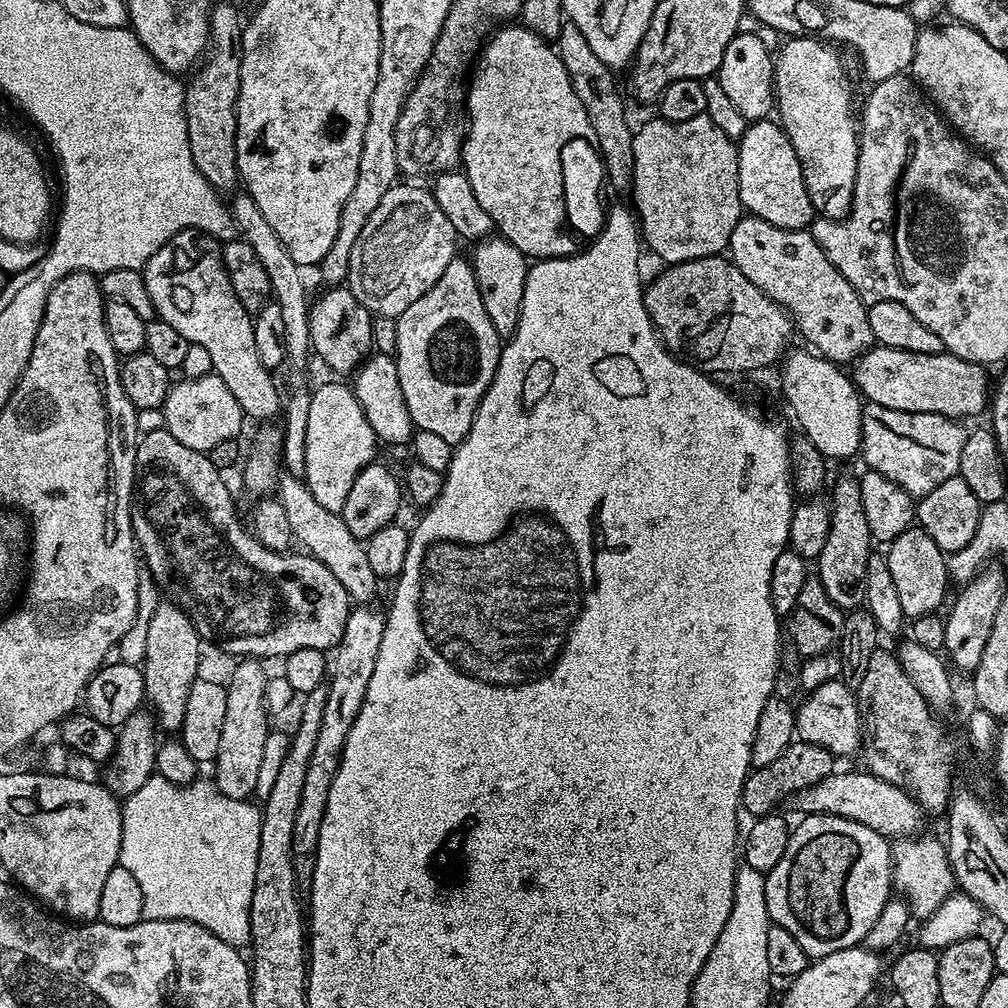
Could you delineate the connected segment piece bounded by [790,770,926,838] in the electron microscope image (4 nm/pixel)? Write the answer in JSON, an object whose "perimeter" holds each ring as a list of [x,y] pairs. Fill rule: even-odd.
{"perimeter":[[[833,771],[814,786],[796,792],[790,797],[790,804],[800,811],[800,814],[823,814],[825,816],[845,816],[854,822],[862,822],[862,826],[870,826],[878,834],[886,838],[904,838],[916,834],[926,819],[923,808],[906,790],[878,778],[874,773]]]}

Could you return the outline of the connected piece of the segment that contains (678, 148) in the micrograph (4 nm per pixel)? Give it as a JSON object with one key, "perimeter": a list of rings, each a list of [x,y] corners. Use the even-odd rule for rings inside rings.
{"perimeter":[[[705,114],[686,122],[670,122],[663,118],[648,120],[635,129],[634,178],[630,193],[636,199],[634,212],[645,245],[661,256],[665,265],[681,264],[707,256],[721,255],[730,242],[734,226],[742,215],[738,194],[738,144],[727,137]]]}

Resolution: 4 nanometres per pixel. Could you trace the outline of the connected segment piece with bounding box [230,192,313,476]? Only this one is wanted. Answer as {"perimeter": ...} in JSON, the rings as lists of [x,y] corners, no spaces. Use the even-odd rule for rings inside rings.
{"perimeter":[[[245,192],[235,193],[234,200],[230,202],[230,211],[232,214],[232,220],[235,221],[237,231],[242,235],[242,238],[248,245],[254,247],[254,252],[258,256],[258,260],[262,262],[263,269],[266,270],[267,277],[270,278],[272,296],[274,302],[282,310],[282,319],[285,322],[285,341],[286,341],[286,354],[288,361],[288,376],[286,378],[286,384],[284,390],[284,424],[282,423],[282,435],[281,435],[281,461],[285,471],[288,471],[297,476],[303,475],[305,470],[305,446],[306,446],[306,429],[307,419],[310,416],[310,398],[313,394],[312,386],[308,384],[308,374],[305,370],[308,362],[308,356],[311,357],[311,340],[309,338],[309,310],[311,308],[310,295],[306,290],[306,284],[302,278],[302,268],[291,258],[289,252],[285,246],[282,245],[282,240],[278,238],[278,234],[271,229],[270,222],[263,217],[262,212],[254,204],[254,200]]]}

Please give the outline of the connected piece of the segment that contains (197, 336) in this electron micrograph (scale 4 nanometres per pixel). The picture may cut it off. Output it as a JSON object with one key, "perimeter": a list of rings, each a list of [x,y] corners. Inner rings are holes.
{"perimeter":[[[188,228],[184,232],[174,234],[158,254],[154,254],[144,263],[142,273],[144,276],[146,290],[149,291],[150,301],[153,302],[155,315],[161,320],[170,322],[182,338],[186,338],[189,344],[197,344],[210,354],[213,362],[212,371],[215,376],[222,378],[230,389],[230,394],[238,398],[238,406],[244,411],[245,417],[260,422],[268,422],[271,416],[278,417],[282,412],[282,392],[276,389],[272,381],[273,373],[258,358],[258,346],[254,346],[254,319],[253,313],[247,312],[238,302],[238,294],[234,294],[234,286],[230,286],[228,272],[224,269],[224,258],[221,245],[212,236]]]}

